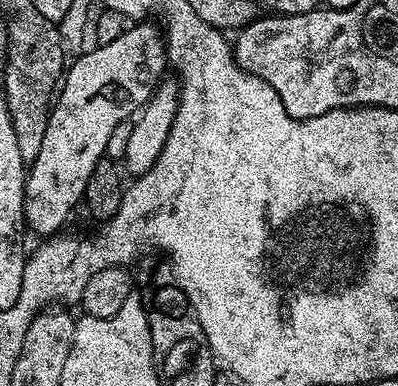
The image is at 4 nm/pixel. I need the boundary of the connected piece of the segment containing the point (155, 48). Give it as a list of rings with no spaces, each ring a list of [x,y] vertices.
[[[135,23],[113,43],[96,44],[66,66],[57,96],[48,115],[48,126],[41,151],[29,165],[23,187],[23,220],[26,228],[43,235],[55,235],[83,201],[85,183],[93,175],[93,167],[104,160],[106,144],[122,120],[134,118],[134,113],[149,100],[139,119],[134,120],[123,160],[134,176],[153,165],[169,135],[179,106],[179,86],[176,78],[163,80],[155,89],[163,68],[168,68],[167,46],[160,26]]]

